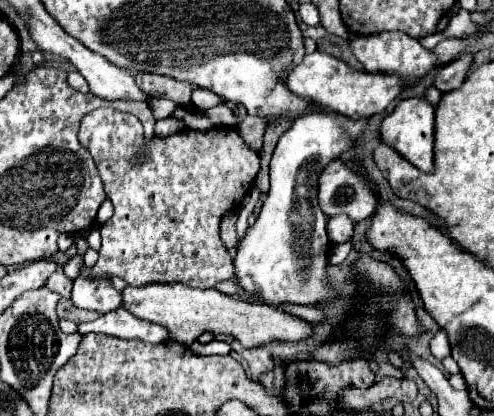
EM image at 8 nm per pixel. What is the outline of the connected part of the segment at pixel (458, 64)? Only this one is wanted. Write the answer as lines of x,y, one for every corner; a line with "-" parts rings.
472,54
460,56
452,64
446,64
446,66
442,66
442,70
438,70
438,74
434,78
434,86
442,92
450,92
450,90
460,88
470,66
472,66

